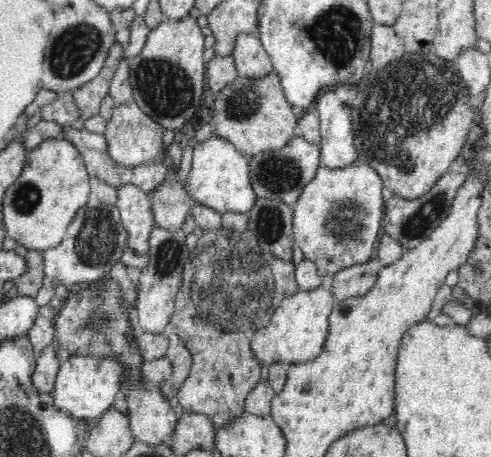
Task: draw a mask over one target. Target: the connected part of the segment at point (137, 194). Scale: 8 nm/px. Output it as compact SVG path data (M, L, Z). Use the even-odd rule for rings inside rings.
M132 184L121 185L117 189L116 205L128 236L122 263L141 269L150 259L148 238L155 226L150 195Z

